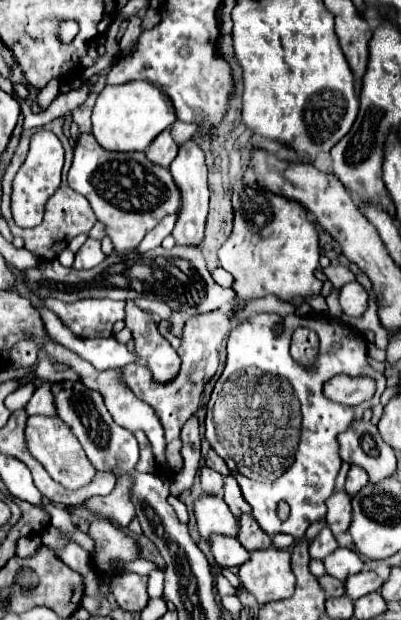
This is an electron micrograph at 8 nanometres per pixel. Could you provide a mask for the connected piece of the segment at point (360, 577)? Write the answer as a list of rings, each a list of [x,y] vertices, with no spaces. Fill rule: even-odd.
[[[371,570],[353,574],[353,576],[349,576],[345,580],[345,590],[353,600],[357,600],[357,598],[361,598],[361,596],[365,596],[369,592],[377,592],[381,586],[383,586],[383,580]]]

